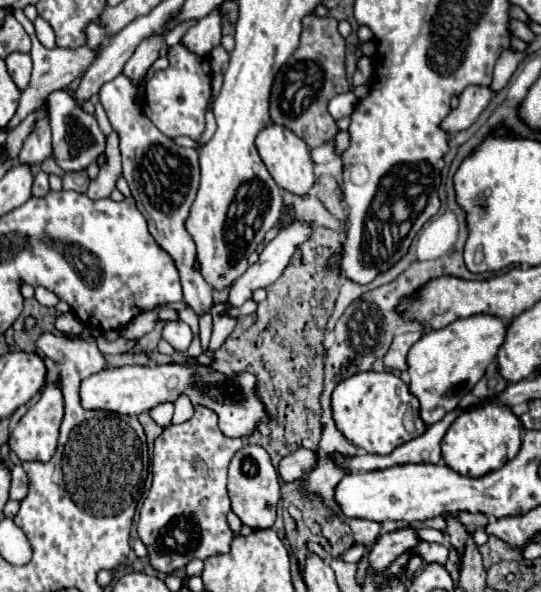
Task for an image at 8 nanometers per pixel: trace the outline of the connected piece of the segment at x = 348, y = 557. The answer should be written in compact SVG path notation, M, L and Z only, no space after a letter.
M356 543L348 551L342 553L342 559L344 561L350 561L350 563L356 563L358 559L362 559L362 555L364 555L364 551L366 550L367 548L364 544Z

